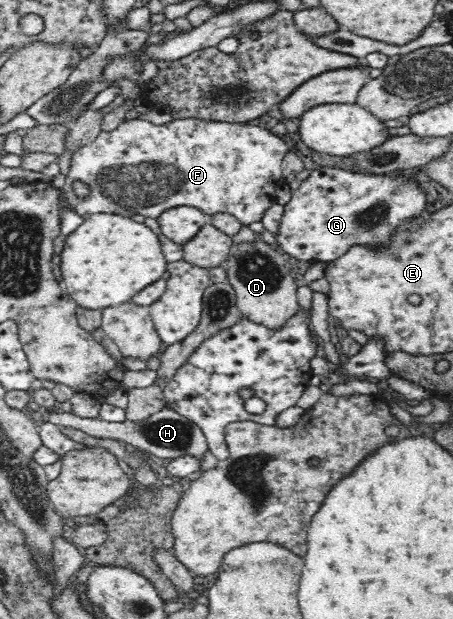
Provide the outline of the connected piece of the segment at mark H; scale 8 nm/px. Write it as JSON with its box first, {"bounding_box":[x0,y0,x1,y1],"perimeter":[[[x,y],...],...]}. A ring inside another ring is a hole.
{"bounding_box":[48,406,207,459],"perimeter":[[[164,406],[160,412],[152,414],[144,422],[108,422],[99,417],[80,418],[74,414],[64,413],[58,408],[51,410],[48,415],[48,422],[59,426],[72,426],[89,434],[94,438],[111,438],[118,440],[122,444],[132,444],[142,451],[148,451],[157,458],[175,459],[183,454],[190,454],[200,459],[207,449],[207,440],[199,426],[196,426],[191,420],[178,414],[178,411]]]}

